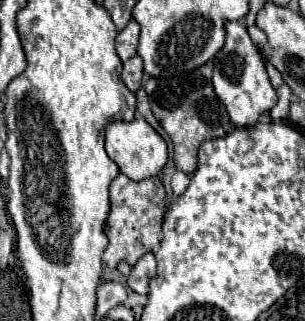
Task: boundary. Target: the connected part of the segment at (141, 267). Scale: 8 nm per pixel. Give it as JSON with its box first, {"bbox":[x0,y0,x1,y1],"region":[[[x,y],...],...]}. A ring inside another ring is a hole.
{"bbox":[128,253,156,295],"region":[[[146,253],[142,255],[136,265],[132,267],[130,275],[128,275],[128,285],[140,293],[140,295],[146,295],[148,293],[148,283],[150,279],[156,275],[156,259],[152,253]]]}

